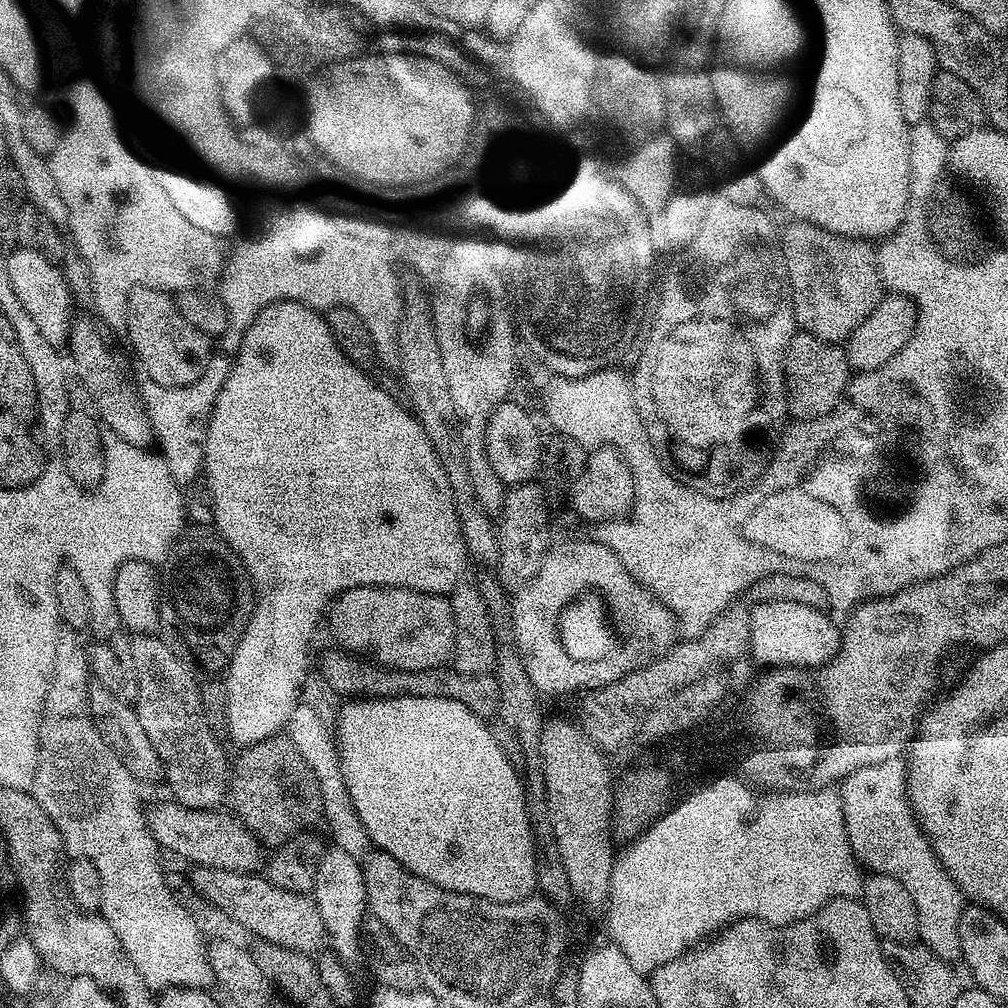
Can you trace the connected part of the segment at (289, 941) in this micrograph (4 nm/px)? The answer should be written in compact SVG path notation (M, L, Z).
M215 868L209 875L211 882L205 888L206 893L202 898L207 903L214 904L236 923L252 930L255 937L311 956L325 949L329 937L328 927L313 897L282 889L257 873Z

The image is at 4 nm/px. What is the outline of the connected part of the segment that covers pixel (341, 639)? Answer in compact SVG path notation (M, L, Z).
M351 588L332 601L326 612L326 624L332 627L332 636L337 640L339 647L349 654L361 654L360 652L372 652L377 665L393 670L430 670L449 663L452 648L456 644L456 627L454 626L454 610L452 601L447 595L434 592L415 592L412 588Z

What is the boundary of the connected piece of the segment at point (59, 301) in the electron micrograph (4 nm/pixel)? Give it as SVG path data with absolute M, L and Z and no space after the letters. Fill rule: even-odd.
M30 246L13 249L8 255L10 256L4 267L14 296L22 303L22 308L30 315L30 320L34 322L42 338L55 348L63 347L72 331L74 301L61 269L49 263L44 255Z

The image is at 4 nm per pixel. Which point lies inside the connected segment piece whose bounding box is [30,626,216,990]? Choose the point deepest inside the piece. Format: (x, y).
(91, 797)

